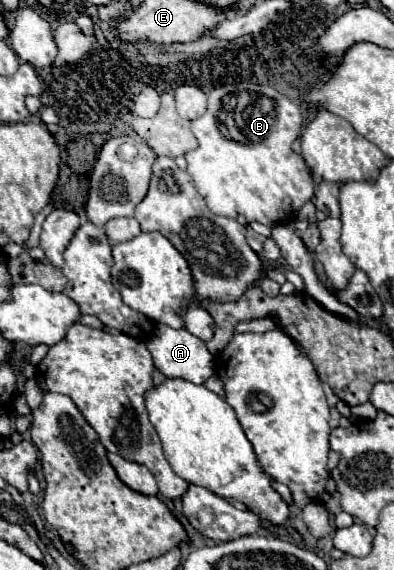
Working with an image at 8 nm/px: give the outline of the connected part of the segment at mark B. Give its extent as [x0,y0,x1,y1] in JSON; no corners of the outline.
[185,82,313,226]

